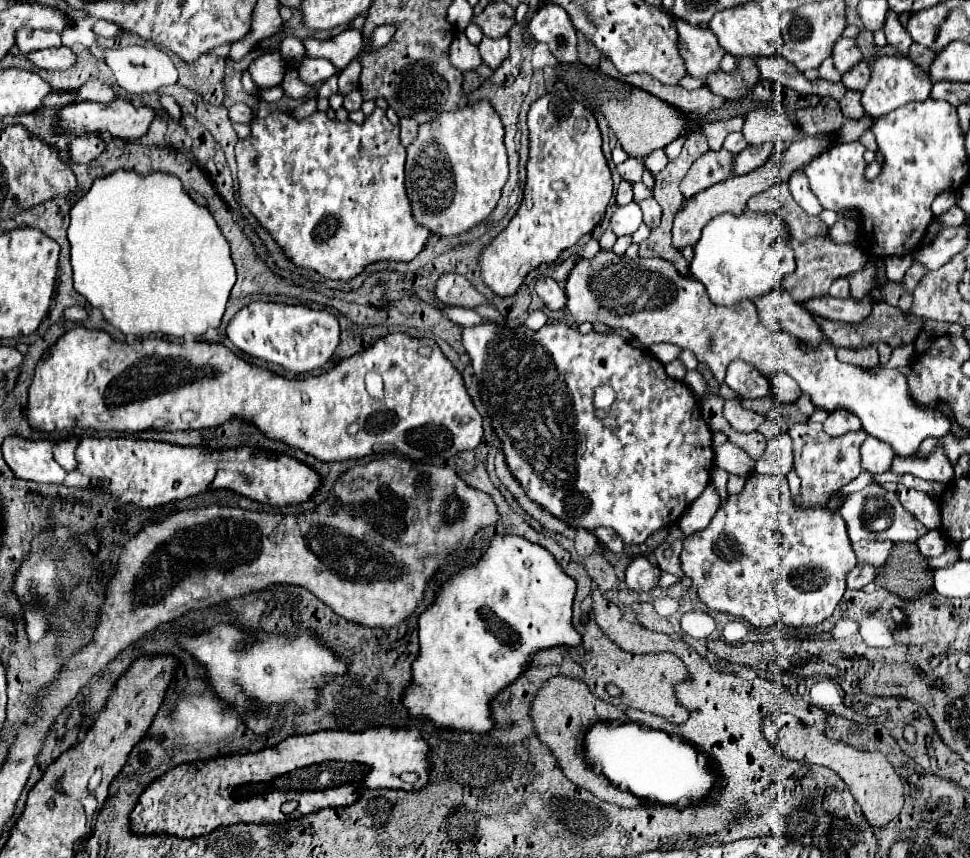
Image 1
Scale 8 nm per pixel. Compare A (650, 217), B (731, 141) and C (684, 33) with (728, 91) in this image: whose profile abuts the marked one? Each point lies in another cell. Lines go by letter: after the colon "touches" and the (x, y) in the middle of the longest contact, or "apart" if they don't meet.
A: apart
B: apart
C: touches (710, 72)

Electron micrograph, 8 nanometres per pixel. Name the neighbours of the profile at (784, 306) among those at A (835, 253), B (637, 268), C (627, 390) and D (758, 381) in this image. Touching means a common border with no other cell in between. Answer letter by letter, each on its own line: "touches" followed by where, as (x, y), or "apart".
A: touches (790, 296)
B: touches (782, 331)
C: apart
D: apart

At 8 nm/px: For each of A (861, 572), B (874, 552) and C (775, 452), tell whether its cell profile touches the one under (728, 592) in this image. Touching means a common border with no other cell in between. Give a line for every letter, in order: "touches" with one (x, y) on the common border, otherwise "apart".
A: touches (848, 574)
B: touches (854, 554)
C: touches (769, 474)

